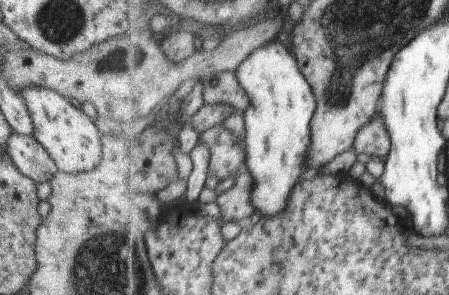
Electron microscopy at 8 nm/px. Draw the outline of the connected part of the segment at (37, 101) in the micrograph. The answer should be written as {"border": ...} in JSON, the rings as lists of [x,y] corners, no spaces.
{"border":[[[40,85],[22,87],[18,94],[32,121],[32,137],[50,156],[58,171],[85,173],[96,166],[101,155],[101,129],[94,126],[79,106],[67,101],[55,90]]]}

